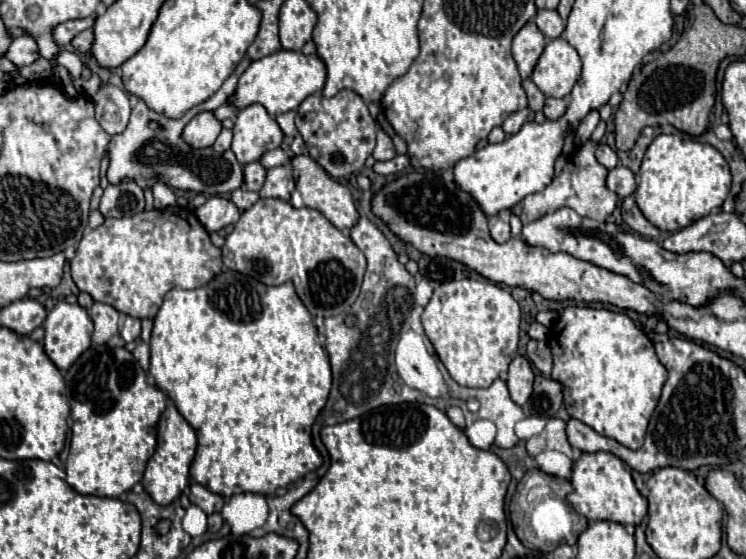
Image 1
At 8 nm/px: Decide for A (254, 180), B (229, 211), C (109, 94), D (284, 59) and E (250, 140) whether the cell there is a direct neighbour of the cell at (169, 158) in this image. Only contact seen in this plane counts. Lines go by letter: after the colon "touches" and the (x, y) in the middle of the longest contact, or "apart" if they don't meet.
A: touches (243, 175)
B: touches (216, 195)
C: touches (126, 126)
D: touches (237, 80)
E: touches (236, 158)

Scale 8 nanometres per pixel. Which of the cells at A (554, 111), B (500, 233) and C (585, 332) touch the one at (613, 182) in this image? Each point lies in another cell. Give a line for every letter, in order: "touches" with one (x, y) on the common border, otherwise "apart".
A: apart
B: apart
C: apart

